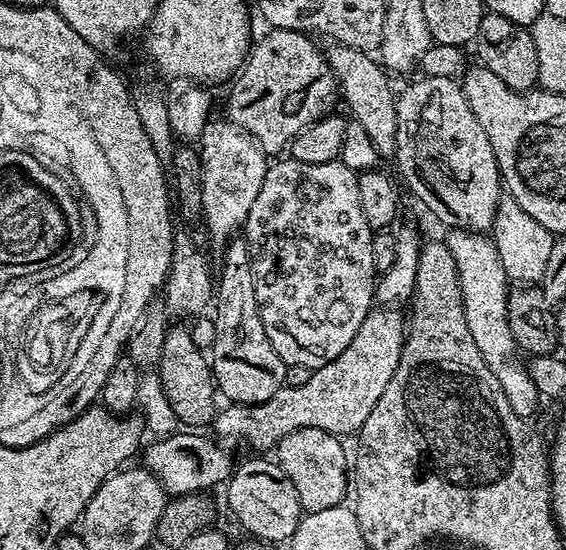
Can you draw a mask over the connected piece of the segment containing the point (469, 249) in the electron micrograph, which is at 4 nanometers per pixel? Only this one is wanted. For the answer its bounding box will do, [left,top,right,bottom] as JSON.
[444,229,543,419]

